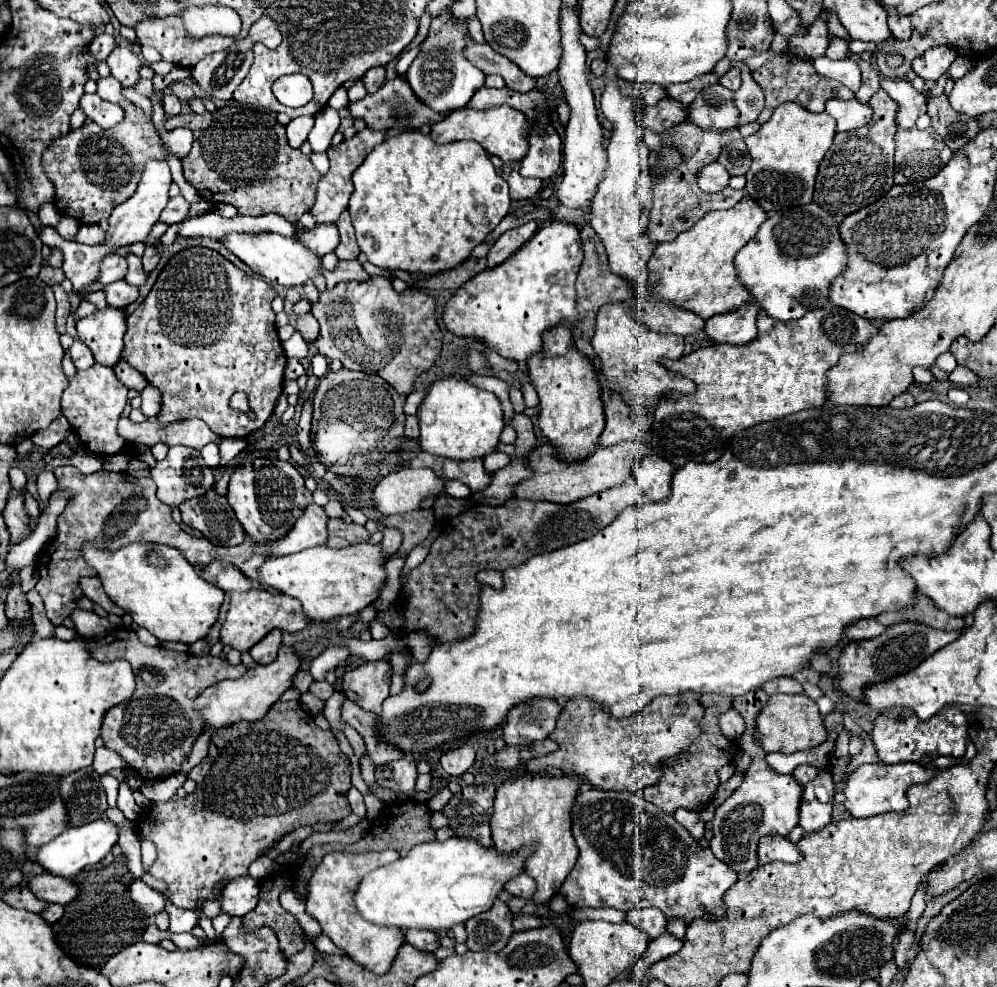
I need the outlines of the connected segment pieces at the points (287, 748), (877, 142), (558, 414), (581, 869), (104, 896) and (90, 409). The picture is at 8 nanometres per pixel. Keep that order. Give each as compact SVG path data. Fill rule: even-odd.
M295 700L275 702L263 720L241 720L219 728L211 740L207 758L189 776L197 782L195 792L187 798L171 798L165 804L155 804L139 830L139 836L151 838L157 846L159 858L151 866L151 876L165 880L171 902L187 910L195 910L203 900L209 900L217 882L229 882L247 874L249 864L263 856L273 840L299 826L337 822L351 814L347 800L351 788L349 760L341 758L333 732L321 730L313 716ZM151 820L157 820L157 824L151 826Z
M877 90L871 96L869 106L873 108L871 122L857 130L837 132L833 146L827 150L825 158L819 164L813 200L819 206L827 208L827 212L833 216L843 218L847 214L853 214L877 202L885 192L893 188L897 104L885 90Z
M563 326L549 328L543 332L543 350L527 358L529 378L539 394L539 426L549 442L557 448L559 456L569 460L583 460L591 454L593 446L599 444L599 434L605 426L605 412L601 404L601 384L593 362L583 356L575 344L571 330Z
M597 788L581 792L573 806L573 836L579 846L579 858L559 890L573 908L609 906L627 914L635 908L653 906L659 908L667 920L683 918L687 924L705 916L719 920L727 912L723 894L737 882L735 870L717 860L709 848L701 848L671 814L661 812L635 792L605 792Z
M117 856L113 864L101 870L81 872L81 876L77 876L81 894L65 906L63 918L57 924L53 924L53 932L59 946L75 962L99 970L119 950L139 942L143 932L147 930L149 918L131 900L129 886L123 886L121 882L127 872L129 868L125 856Z
M93 364L89 370L77 370L75 376L69 378L69 386L65 388L63 398L61 398L61 412L69 420L69 424L81 438L81 442L91 452L95 452L99 456L111 456L111 454L121 452L125 446L125 442L117 434L117 420L119 420L125 404L127 404L127 386L119 382L119 378L115 376L115 370L109 366L103 366L103 364Z

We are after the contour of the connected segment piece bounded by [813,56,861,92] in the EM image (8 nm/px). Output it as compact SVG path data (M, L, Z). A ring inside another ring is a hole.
M819 56L817 60L813 60L813 66L817 66L817 74L837 80L843 86L847 86L849 90L857 92L857 88L861 86L861 72L857 62L845 58L845 60L829 60L827 56Z

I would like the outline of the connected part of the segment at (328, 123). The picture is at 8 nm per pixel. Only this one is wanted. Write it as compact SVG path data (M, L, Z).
M325 106L317 116L315 116L315 126L309 134L309 144L313 148L313 152L325 152L331 146L331 138L339 128L339 114L337 110Z

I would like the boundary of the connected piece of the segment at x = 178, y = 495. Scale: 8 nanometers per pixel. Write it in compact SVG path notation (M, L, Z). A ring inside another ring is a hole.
M169 446L167 458L155 464L155 468L151 468L151 478L157 482L157 498L171 508L179 508L183 502L203 496L215 486L213 470L203 462L199 450L187 446Z

